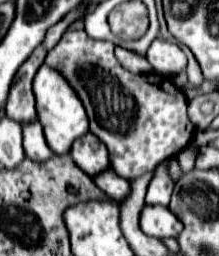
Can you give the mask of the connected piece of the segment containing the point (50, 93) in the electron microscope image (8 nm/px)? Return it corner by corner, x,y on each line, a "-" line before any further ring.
41,65
33,79
33,93
37,99
37,115
39,123
43,125
47,145
53,149
57,155
69,155
69,149
77,137
83,137
89,131
87,115
83,109
83,103
75,95
75,91
67,85
67,81
51,67

